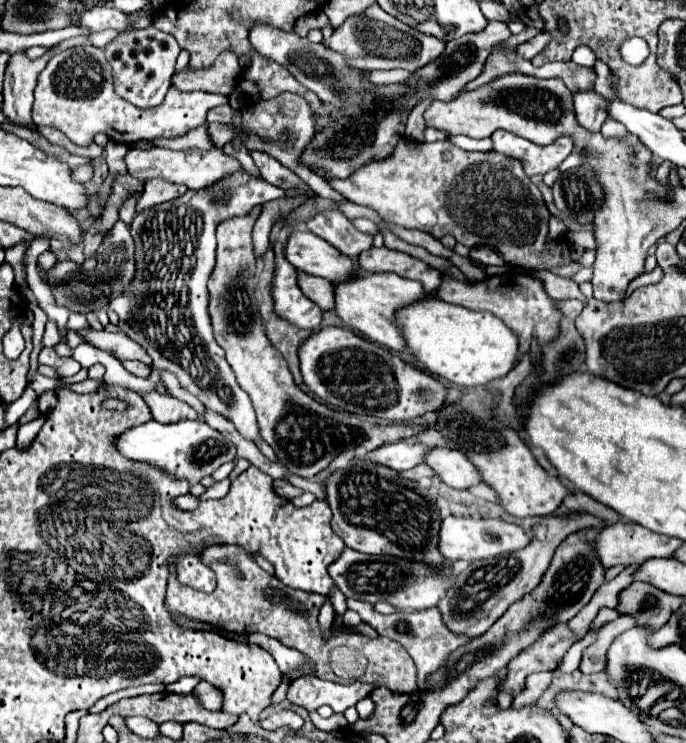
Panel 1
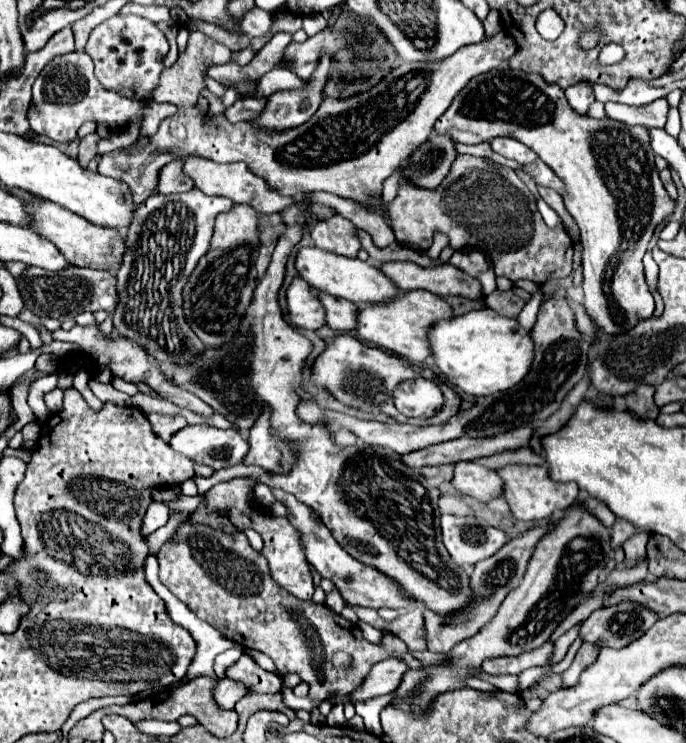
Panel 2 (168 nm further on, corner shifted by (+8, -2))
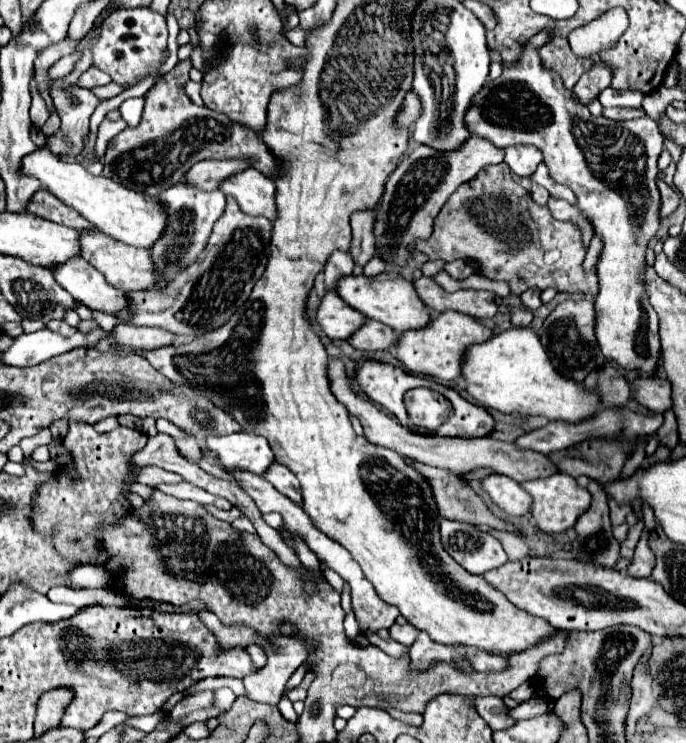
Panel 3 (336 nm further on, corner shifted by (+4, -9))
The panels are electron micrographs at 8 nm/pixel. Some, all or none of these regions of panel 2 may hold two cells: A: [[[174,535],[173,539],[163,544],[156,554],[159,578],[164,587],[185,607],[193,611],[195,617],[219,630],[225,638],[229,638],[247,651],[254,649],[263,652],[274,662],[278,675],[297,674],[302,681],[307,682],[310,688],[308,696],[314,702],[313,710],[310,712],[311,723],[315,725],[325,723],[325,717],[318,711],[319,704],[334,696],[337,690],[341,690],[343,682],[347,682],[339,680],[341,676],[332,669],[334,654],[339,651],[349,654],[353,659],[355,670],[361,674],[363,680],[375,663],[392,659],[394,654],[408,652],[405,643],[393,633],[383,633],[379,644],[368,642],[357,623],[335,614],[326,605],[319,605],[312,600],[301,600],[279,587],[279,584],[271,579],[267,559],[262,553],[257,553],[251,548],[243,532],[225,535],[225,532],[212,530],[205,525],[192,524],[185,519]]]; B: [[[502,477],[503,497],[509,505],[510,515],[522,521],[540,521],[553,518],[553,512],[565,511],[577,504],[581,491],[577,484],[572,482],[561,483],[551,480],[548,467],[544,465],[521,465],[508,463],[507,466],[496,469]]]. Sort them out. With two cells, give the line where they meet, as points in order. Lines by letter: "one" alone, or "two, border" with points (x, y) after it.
A: one
B: one

